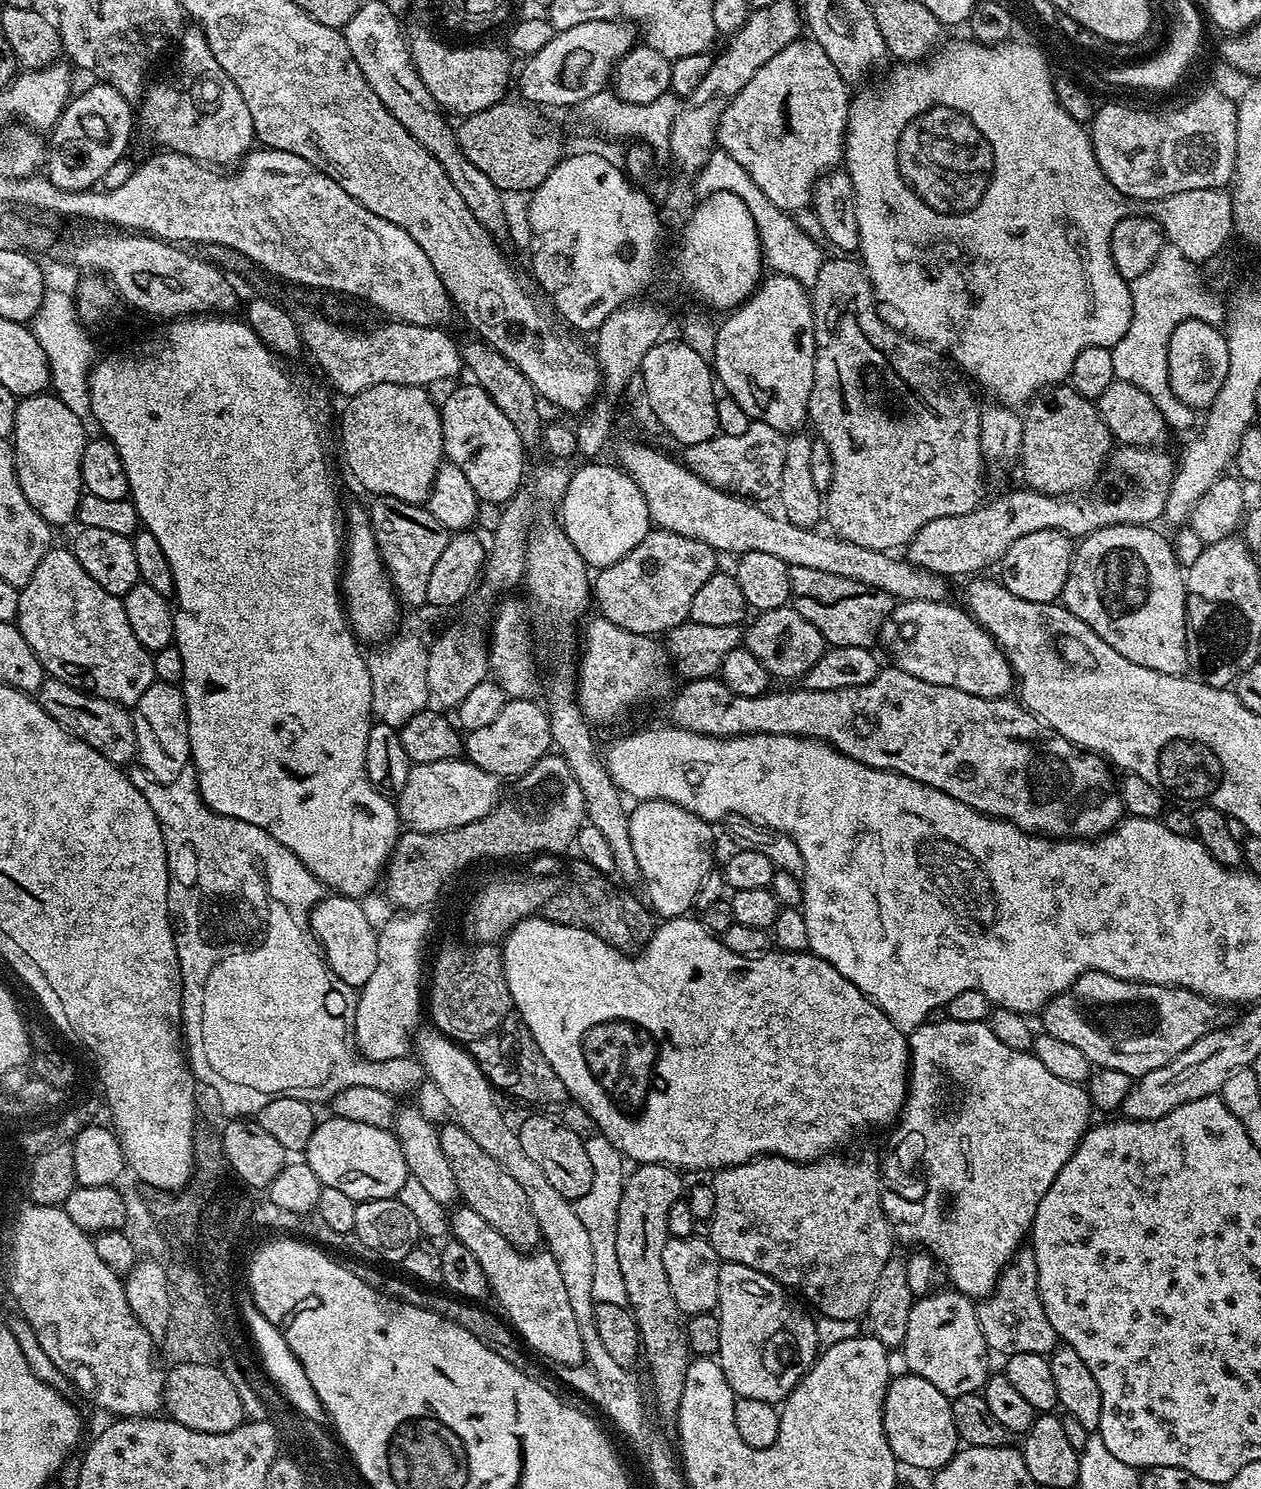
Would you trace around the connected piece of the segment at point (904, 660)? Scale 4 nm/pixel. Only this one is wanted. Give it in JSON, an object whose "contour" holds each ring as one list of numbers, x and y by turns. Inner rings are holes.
{"contour":[[902,600,880,627,879,643,888,647,891,663,938,686,954,686,982,698,998,700,1014,688,1012,663,994,637,963,607,955,608,944,600]]}

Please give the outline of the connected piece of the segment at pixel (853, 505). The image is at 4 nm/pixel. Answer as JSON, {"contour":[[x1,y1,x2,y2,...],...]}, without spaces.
{"contour":[[825,259,818,270,818,278,810,290,810,323,814,326,816,357,814,358,814,386,808,394,808,420,816,427,815,435,830,446,830,458,834,458,834,478,826,493,826,524,833,533,854,546,866,546,870,550,891,553,892,548,903,549,908,541,934,518,946,518,972,512,981,507,980,495,984,492,986,465,980,453,980,408,967,388,965,377,947,356,936,351,931,344,914,340,903,332,892,328,880,317,880,308,876,295,872,293,872,284,868,274,855,259]]}

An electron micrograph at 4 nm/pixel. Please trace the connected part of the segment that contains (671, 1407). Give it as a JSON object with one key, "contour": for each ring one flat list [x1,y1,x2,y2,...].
{"contour":[[636,1164,633,1169,633,1172,631,1169,627,1173,622,1198,618,1202,616,1223,618,1270,622,1274,622,1282,626,1282,627,1307,640,1331,643,1359,648,1359,648,1368,652,1371,652,1392,656,1395,656,1412,662,1419,672,1422,676,1420,676,1415,682,1406,682,1390,686,1390,686,1370,690,1363,690,1351,687,1342,686,1316,680,1312,674,1294,670,1290,670,1282,666,1278,666,1266,662,1263,662,1250,669,1238,670,1206,674,1206,674,1202,678,1202,685,1195,683,1180,685,1177,669,1164]]}

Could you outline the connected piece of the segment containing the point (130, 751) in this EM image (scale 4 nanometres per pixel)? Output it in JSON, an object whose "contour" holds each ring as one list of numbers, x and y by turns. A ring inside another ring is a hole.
{"contour":[[48,676,40,683,38,702,42,710,46,710,46,714,50,714,54,722,58,722,58,726,98,750,102,758,121,766,131,765,137,759,132,712,125,705,98,698,91,692,84,692,53,676]]}

